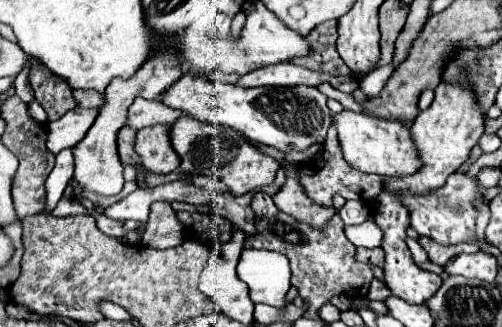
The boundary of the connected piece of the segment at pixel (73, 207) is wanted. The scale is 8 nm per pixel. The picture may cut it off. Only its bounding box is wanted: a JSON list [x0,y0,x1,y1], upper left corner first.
[52,197,88,217]

